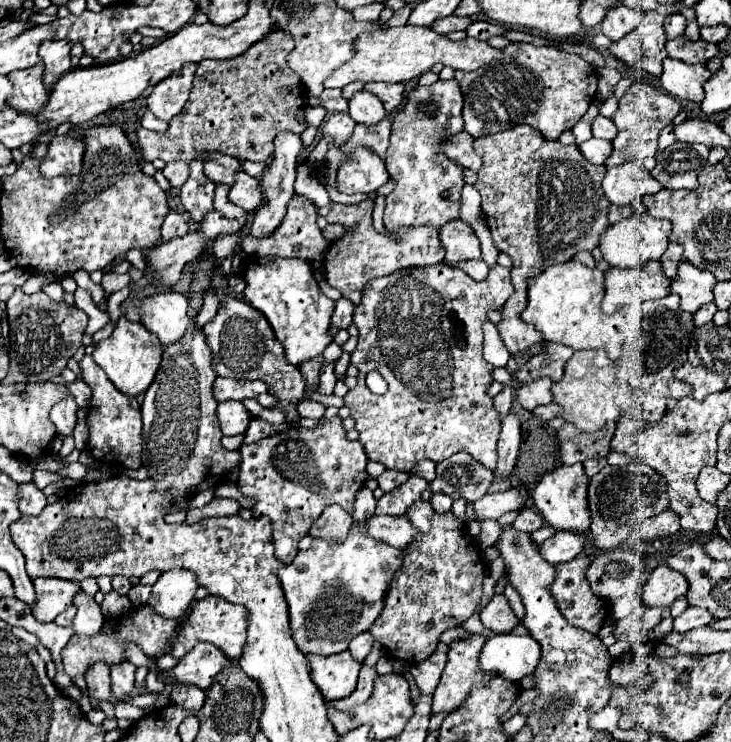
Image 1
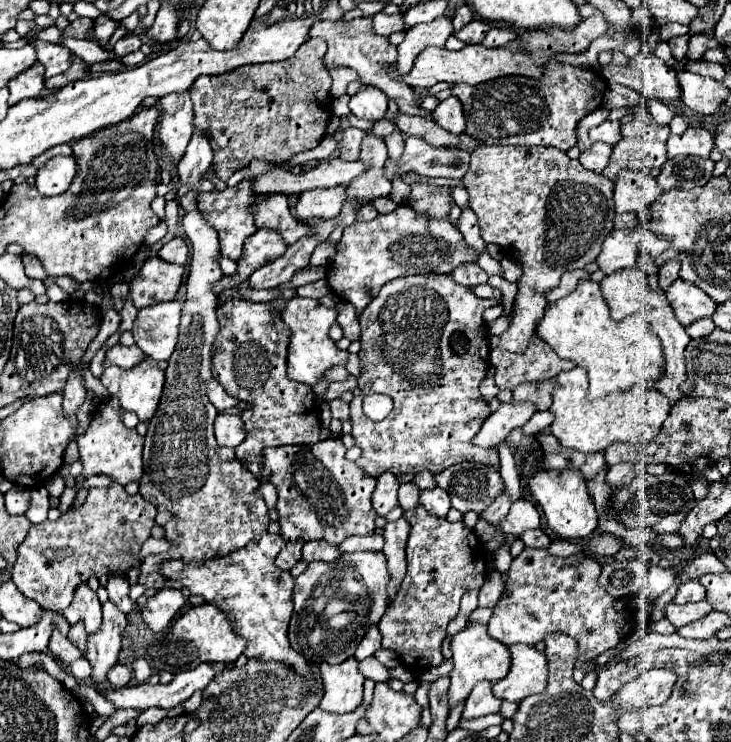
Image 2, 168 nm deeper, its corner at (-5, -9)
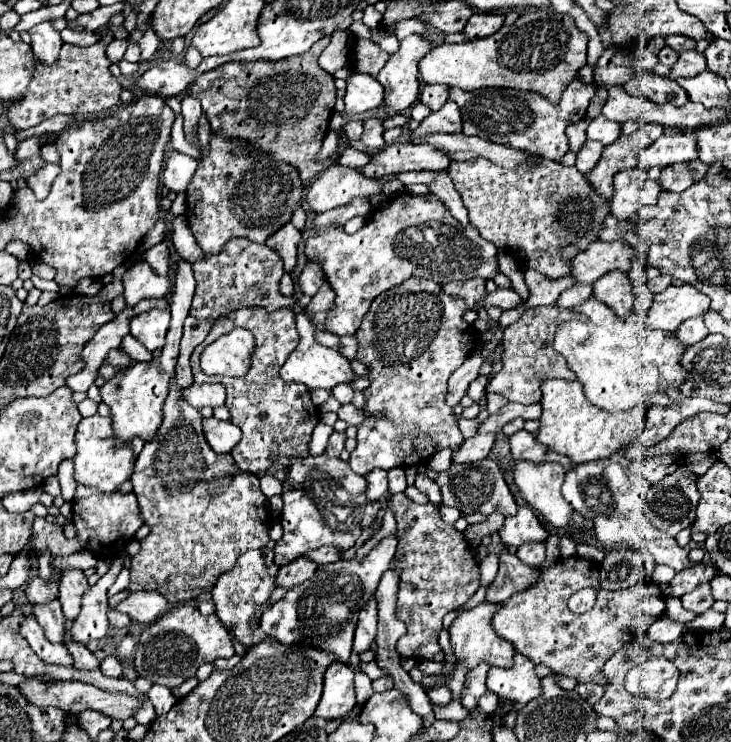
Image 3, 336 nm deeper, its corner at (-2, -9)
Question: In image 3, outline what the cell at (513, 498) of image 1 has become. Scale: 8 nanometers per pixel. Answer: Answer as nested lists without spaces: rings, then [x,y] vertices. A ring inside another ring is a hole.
[[[528,505],[518,507],[514,517],[506,517],[500,529],[500,539],[510,547],[520,547],[526,541],[544,541],[546,537],[546,529],[540,525],[538,517]]]

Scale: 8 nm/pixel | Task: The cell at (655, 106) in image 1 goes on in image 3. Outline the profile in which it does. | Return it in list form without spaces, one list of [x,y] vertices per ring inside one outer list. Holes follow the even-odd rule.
[[[640,127],[638,131],[630,133],[630,135],[620,135],[618,141],[614,141],[612,145],[604,147],[602,159],[598,161],[598,165],[586,175],[588,181],[594,185],[594,189],[598,189],[606,199],[612,199],[612,177],[618,171],[624,169],[634,169],[638,167],[638,157],[640,153],[652,145],[652,139],[646,135],[644,127]]]

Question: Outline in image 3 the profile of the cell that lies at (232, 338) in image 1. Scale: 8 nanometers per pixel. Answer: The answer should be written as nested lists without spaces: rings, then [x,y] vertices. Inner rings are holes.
[[[242,307],[228,317],[214,321],[208,337],[192,351],[190,365],[196,383],[222,383],[226,387],[226,407],[230,409],[230,421],[242,429],[242,441],[232,449],[232,457],[240,469],[254,475],[286,477],[286,461],[290,457],[306,457],[308,443],[314,427],[320,421],[320,411],[310,401],[310,391],[300,383],[286,383],[278,373],[288,355],[298,345],[298,331],[292,309],[266,311],[264,307]],[[244,327],[256,337],[256,345],[250,357],[250,371],[244,377],[210,377],[200,369],[200,355],[206,345],[216,341],[230,329]]]

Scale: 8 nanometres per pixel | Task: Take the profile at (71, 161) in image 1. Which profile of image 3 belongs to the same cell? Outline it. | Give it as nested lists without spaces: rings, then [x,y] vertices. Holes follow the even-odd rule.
[[[46,163],[42,169],[38,169],[34,175],[30,175],[26,181],[28,181],[28,187],[36,193],[38,199],[46,199],[48,193],[50,193],[50,187],[52,187],[52,181],[60,175],[60,165],[56,163]]]

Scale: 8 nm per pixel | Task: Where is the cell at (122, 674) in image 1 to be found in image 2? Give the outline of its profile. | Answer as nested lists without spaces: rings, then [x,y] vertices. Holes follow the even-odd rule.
[[[117,663],[117,665],[109,671],[107,681],[109,681],[113,687],[125,687],[125,685],[131,681],[131,675],[133,675],[133,673],[131,673],[131,667]]]

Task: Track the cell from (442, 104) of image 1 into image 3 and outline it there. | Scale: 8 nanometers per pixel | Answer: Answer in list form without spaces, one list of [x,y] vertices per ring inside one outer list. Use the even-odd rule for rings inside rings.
[[[446,101],[442,109],[432,111],[416,129],[418,135],[424,133],[434,133],[434,131],[444,131],[444,133],[458,133],[462,129],[460,121],[460,111],[454,101]]]

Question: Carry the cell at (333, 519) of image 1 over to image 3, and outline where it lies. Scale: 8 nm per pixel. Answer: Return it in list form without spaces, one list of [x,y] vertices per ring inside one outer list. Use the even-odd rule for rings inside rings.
[[[298,557],[292,563],[280,567],[276,585],[284,585],[284,587],[292,589],[294,585],[298,585],[298,583],[306,581],[308,577],[312,577],[316,573],[316,569],[318,569],[318,563],[314,563],[308,557]]]

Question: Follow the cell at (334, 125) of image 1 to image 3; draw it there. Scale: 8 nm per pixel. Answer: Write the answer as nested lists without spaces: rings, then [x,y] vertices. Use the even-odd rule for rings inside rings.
[[[350,121],[344,125],[344,135],[348,137],[350,143],[356,143],[360,141],[360,135],[362,135],[362,121]]]

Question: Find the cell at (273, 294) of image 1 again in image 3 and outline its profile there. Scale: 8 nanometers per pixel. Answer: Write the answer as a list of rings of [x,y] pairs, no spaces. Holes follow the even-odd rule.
[[[308,311],[296,313],[296,327],[300,333],[298,347],[290,353],[286,363],[280,369],[280,377],[284,381],[304,383],[308,389],[332,389],[336,383],[350,383],[354,379],[354,371],[350,369],[350,363],[346,357],[342,357],[338,351],[328,349],[316,341],[318,327],[312,323]]]

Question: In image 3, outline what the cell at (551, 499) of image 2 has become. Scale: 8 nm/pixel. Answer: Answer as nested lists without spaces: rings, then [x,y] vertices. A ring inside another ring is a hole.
[[[516,461],[516,467],[514,467],[514,481],[520,489],[520,495],[522,499],[532,507],[536,509],[542,519],[554,527],[568,527],[572,523],[572,517],[574,517],[574,507],[562,497],[562,483],[564,483],[564,475],[566,475],[566,469],[558,463],[542,463],[542,465],[534,465],[534,463],[526,463],[526,461]]]

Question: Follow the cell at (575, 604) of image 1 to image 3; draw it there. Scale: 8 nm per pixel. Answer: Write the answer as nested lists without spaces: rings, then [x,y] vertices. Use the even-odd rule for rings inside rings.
[[[570,557],[558,559],[554,565],[540,567],[538,571],[540,577],[536,585],[514,593],[500,603],[500,609],[492,617],[494,631],[534,663],[542,663],[554,673],[574,677],[578,683],[604,685],[602,667],[612,653],[632,641],[638,631],[648,631],[664,613],[664,595],[660,589],[652,581],[638,581],[638,585],[622,591],[598,591],[592,611],[576,615],[568,609],[568,599],[578,589],[598,587],[596,563],[582,557]]]

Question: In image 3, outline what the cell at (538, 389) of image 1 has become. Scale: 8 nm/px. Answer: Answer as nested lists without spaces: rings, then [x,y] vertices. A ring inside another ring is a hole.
[[[476,433],[474,437],[464,441],[462,449],[452,455],[452,461],[454,463],[466,463],[466,461],[474,463],[474,461],[480,461],[480,459],[486,459],[492,445],[494,445],[494,439],[496,439],[494,433],[484,433],[484,435]]]

